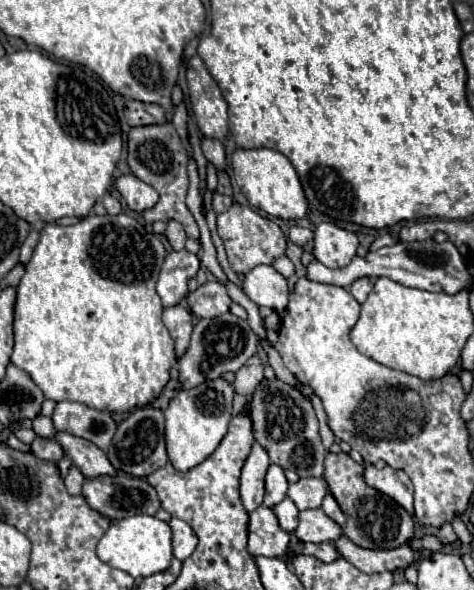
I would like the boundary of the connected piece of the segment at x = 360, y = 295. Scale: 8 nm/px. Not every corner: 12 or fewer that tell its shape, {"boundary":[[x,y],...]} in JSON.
{"boundary":[[359,278],[349,292],[363,304],[373,288],[371,278]]}

